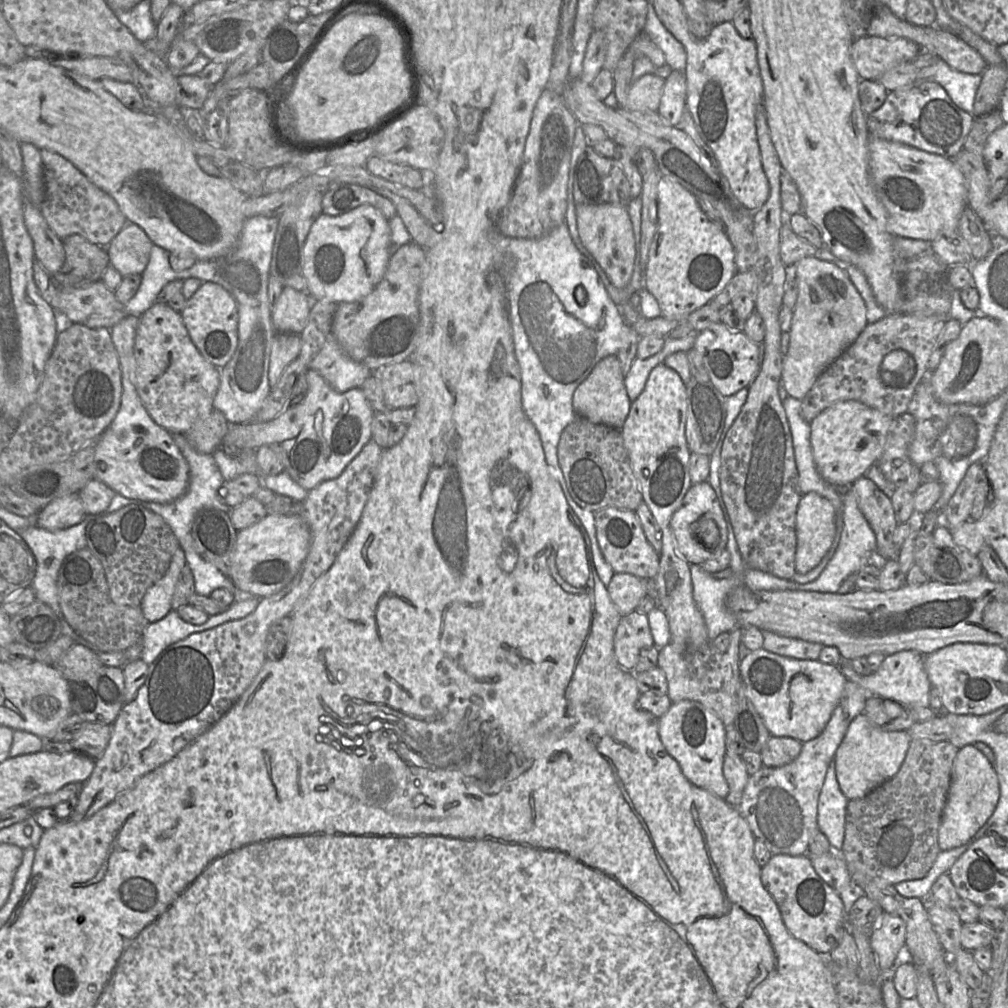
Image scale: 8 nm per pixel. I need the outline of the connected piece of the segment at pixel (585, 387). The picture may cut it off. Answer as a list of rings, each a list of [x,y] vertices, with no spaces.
[[[617,355],[607,356],[599,361],[573,393],[572,405],[577,417],[621,430],[632,403],[627,395],[624,379]]]

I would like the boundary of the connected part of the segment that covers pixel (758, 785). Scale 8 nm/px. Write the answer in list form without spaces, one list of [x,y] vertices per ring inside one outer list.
[[[847,681],[843,697],[834,709],[823,732],[802,744],[799,755],[782,767],[762,766],[751,775],[737,807],[756,840],[762,841],[772,855],[800,856],[807,853],[810,841],[818,831],[817,807],[827,769],[852,720],[864,713],[869,695],[859,685]]]

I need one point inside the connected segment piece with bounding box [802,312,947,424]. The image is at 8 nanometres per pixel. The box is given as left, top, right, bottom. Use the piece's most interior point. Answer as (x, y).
(882, 368)

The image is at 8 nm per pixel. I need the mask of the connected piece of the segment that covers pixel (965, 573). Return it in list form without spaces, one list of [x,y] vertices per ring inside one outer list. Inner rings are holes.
[[[937,526],[932,533],[930,549],[931,580],[943,584],[960,584],[982,575],[983,568],[977,556],[957,545],[945,526]]]

